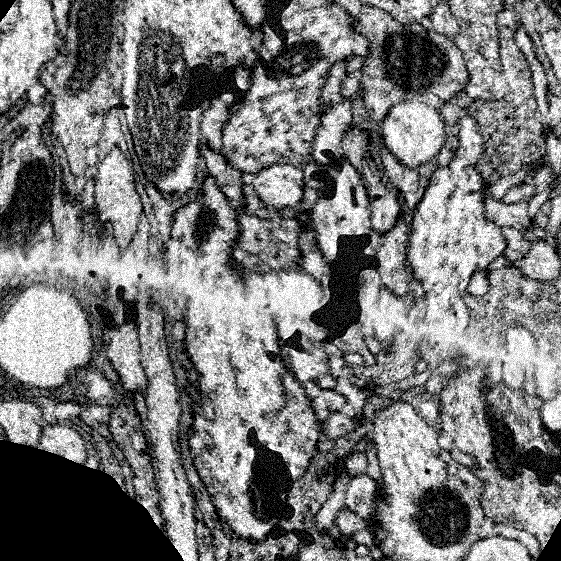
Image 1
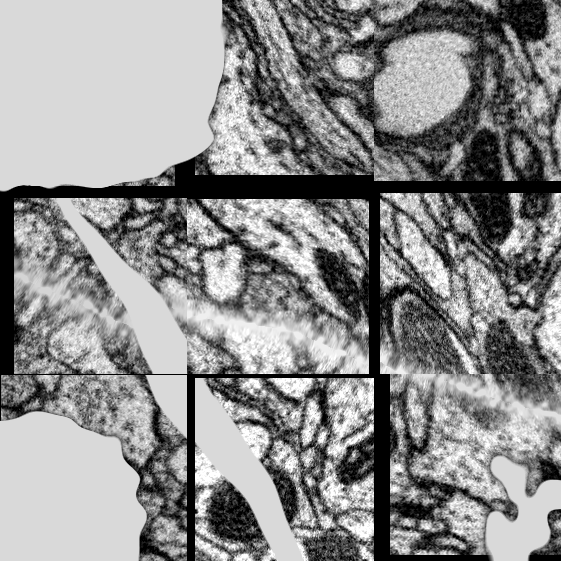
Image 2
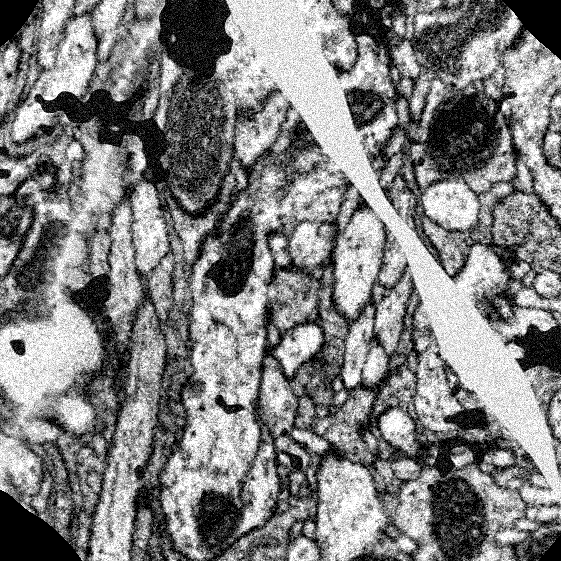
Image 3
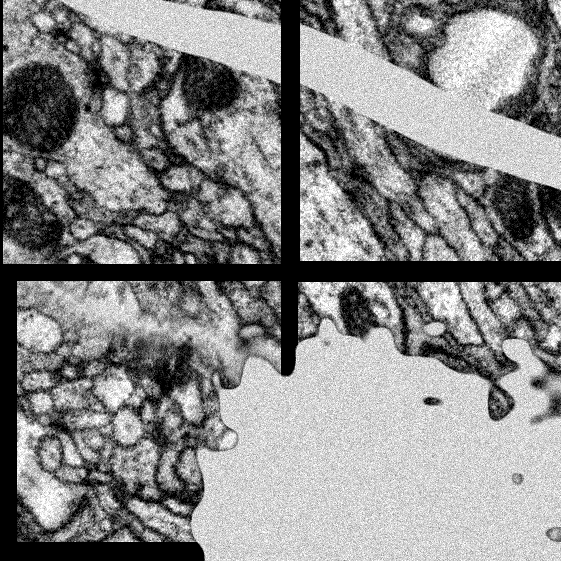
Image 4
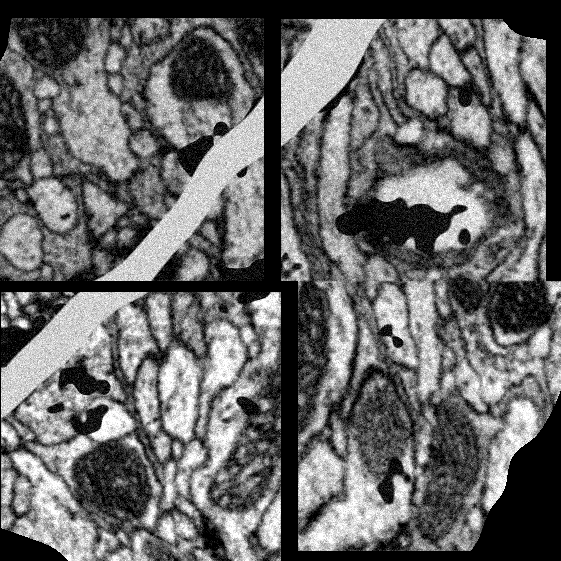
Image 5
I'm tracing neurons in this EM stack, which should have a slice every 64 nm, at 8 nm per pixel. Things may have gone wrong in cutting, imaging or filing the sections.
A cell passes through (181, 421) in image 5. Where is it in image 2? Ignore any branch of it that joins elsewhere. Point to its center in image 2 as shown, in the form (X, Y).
(269, 364)

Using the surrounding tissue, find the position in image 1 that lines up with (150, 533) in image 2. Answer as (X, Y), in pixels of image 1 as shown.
(501, 93)

